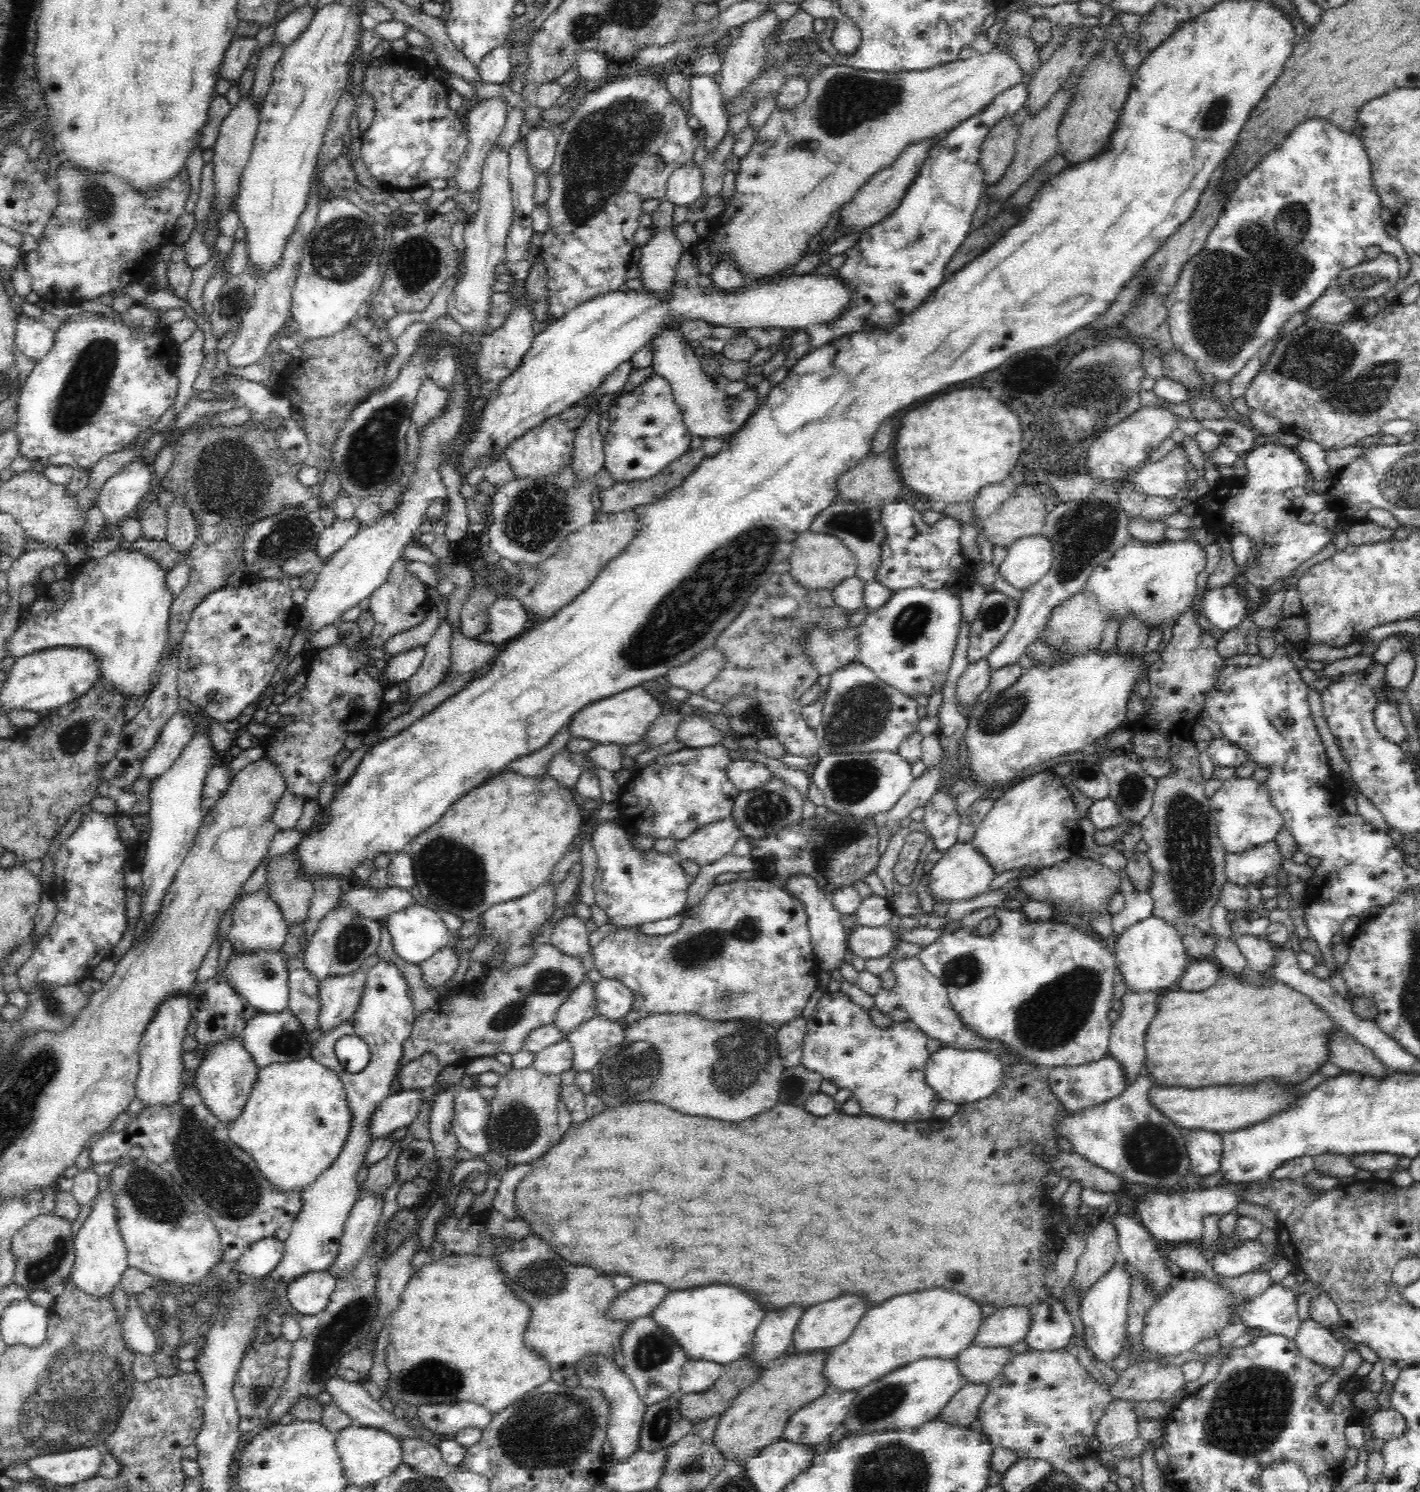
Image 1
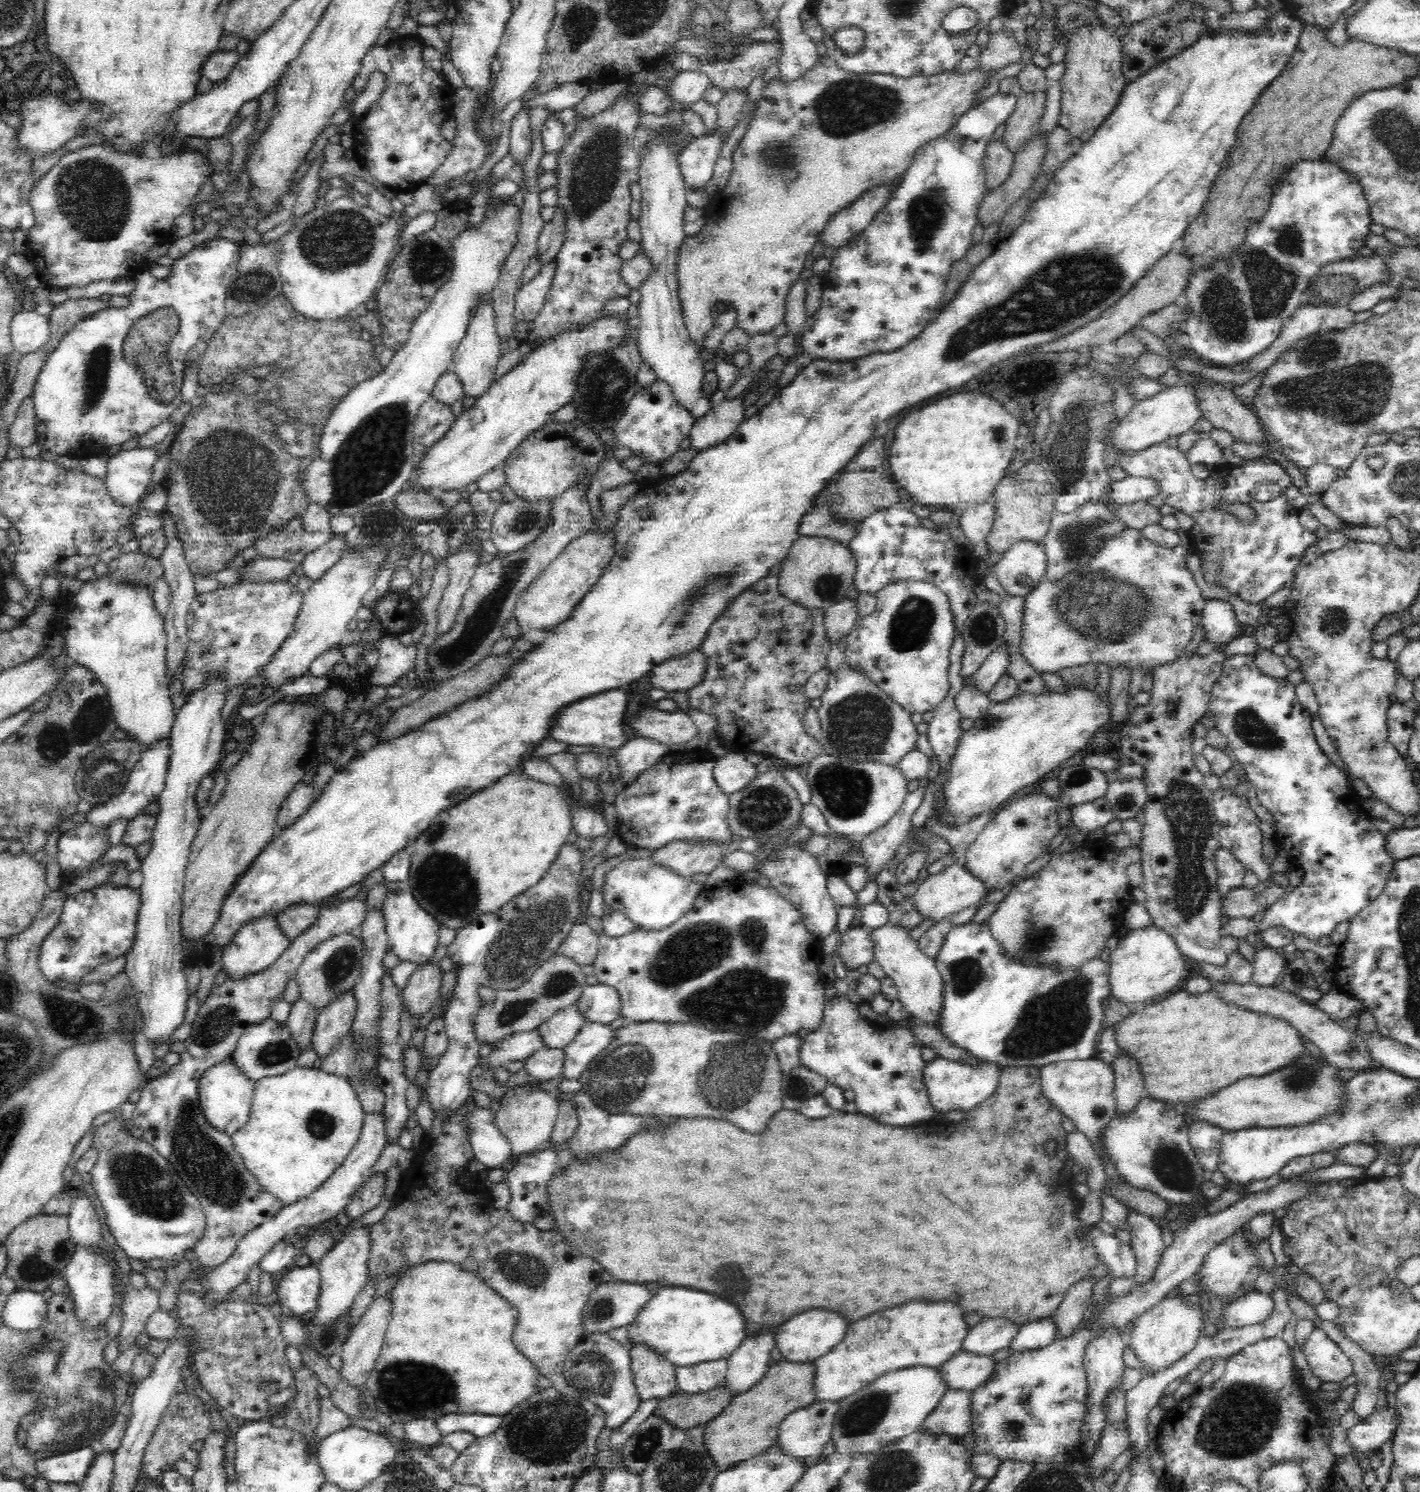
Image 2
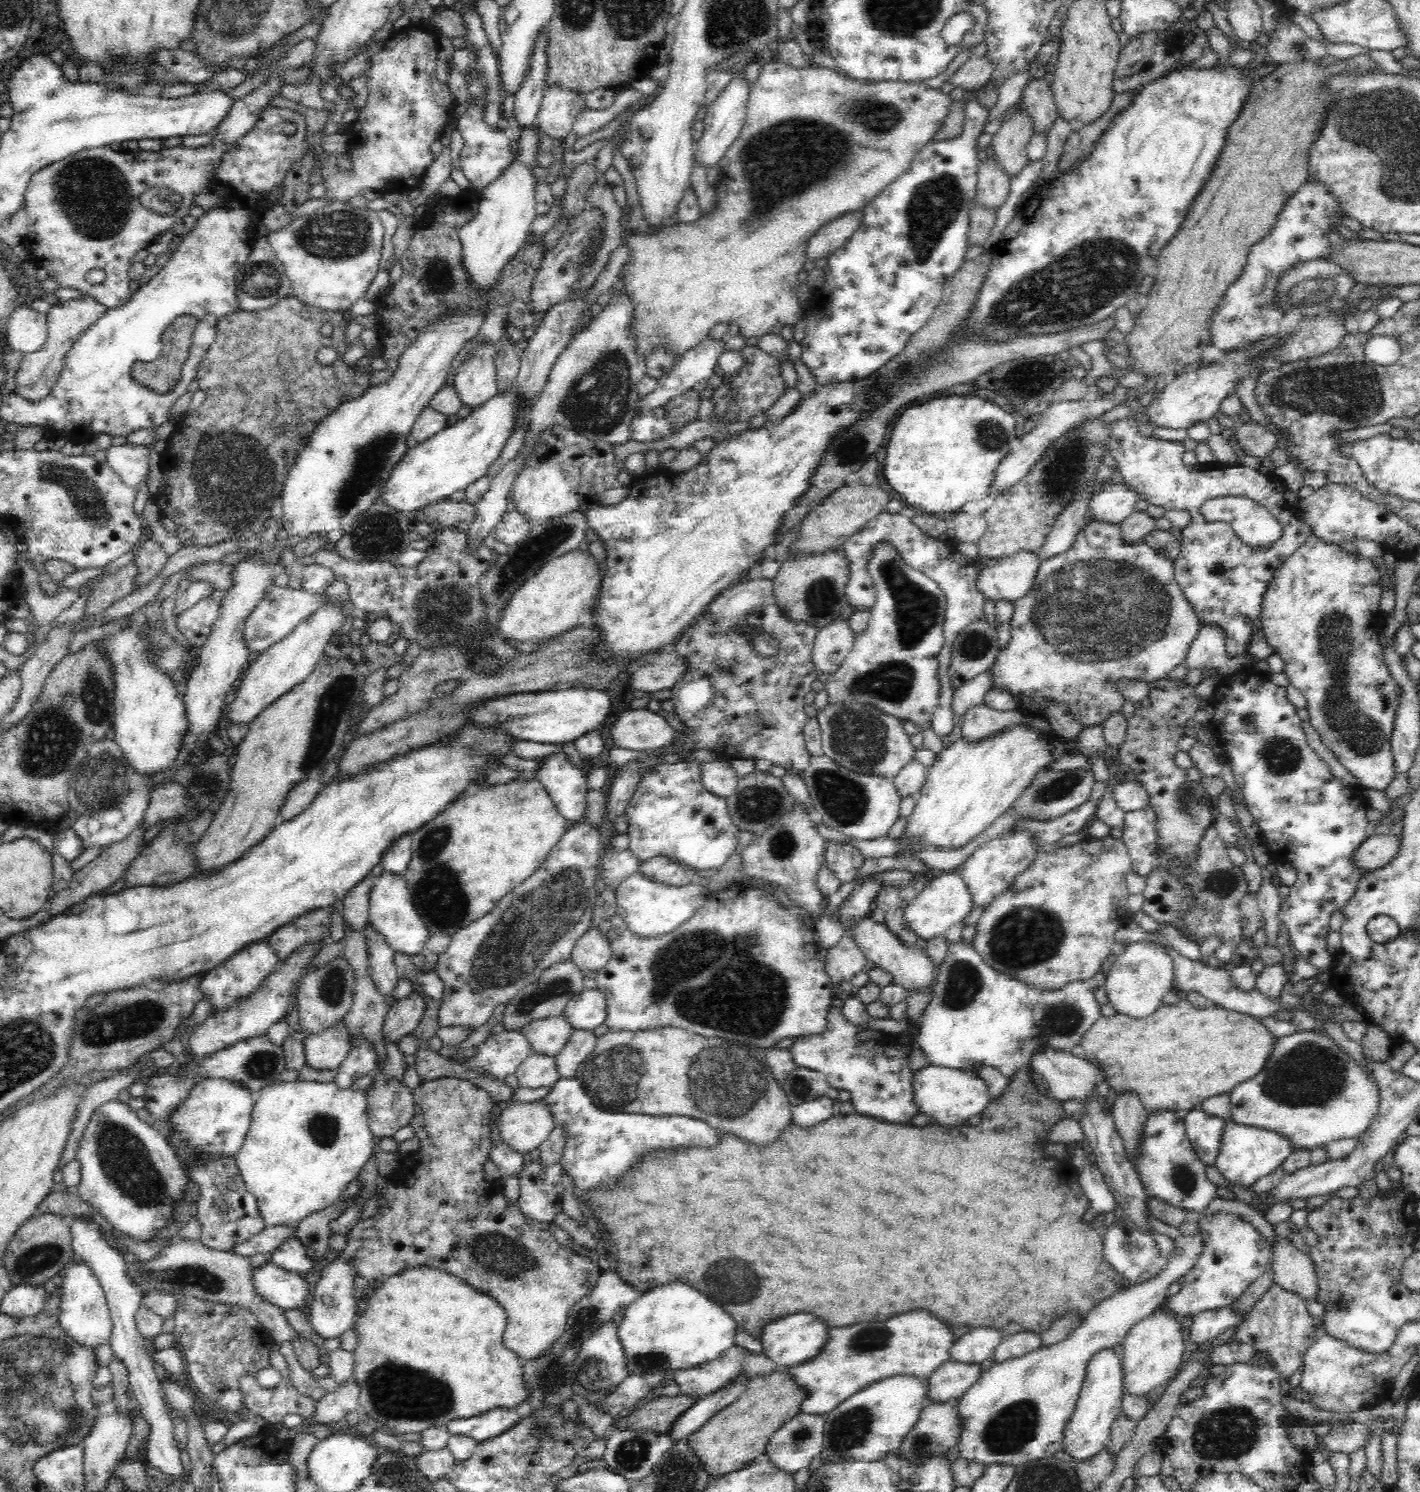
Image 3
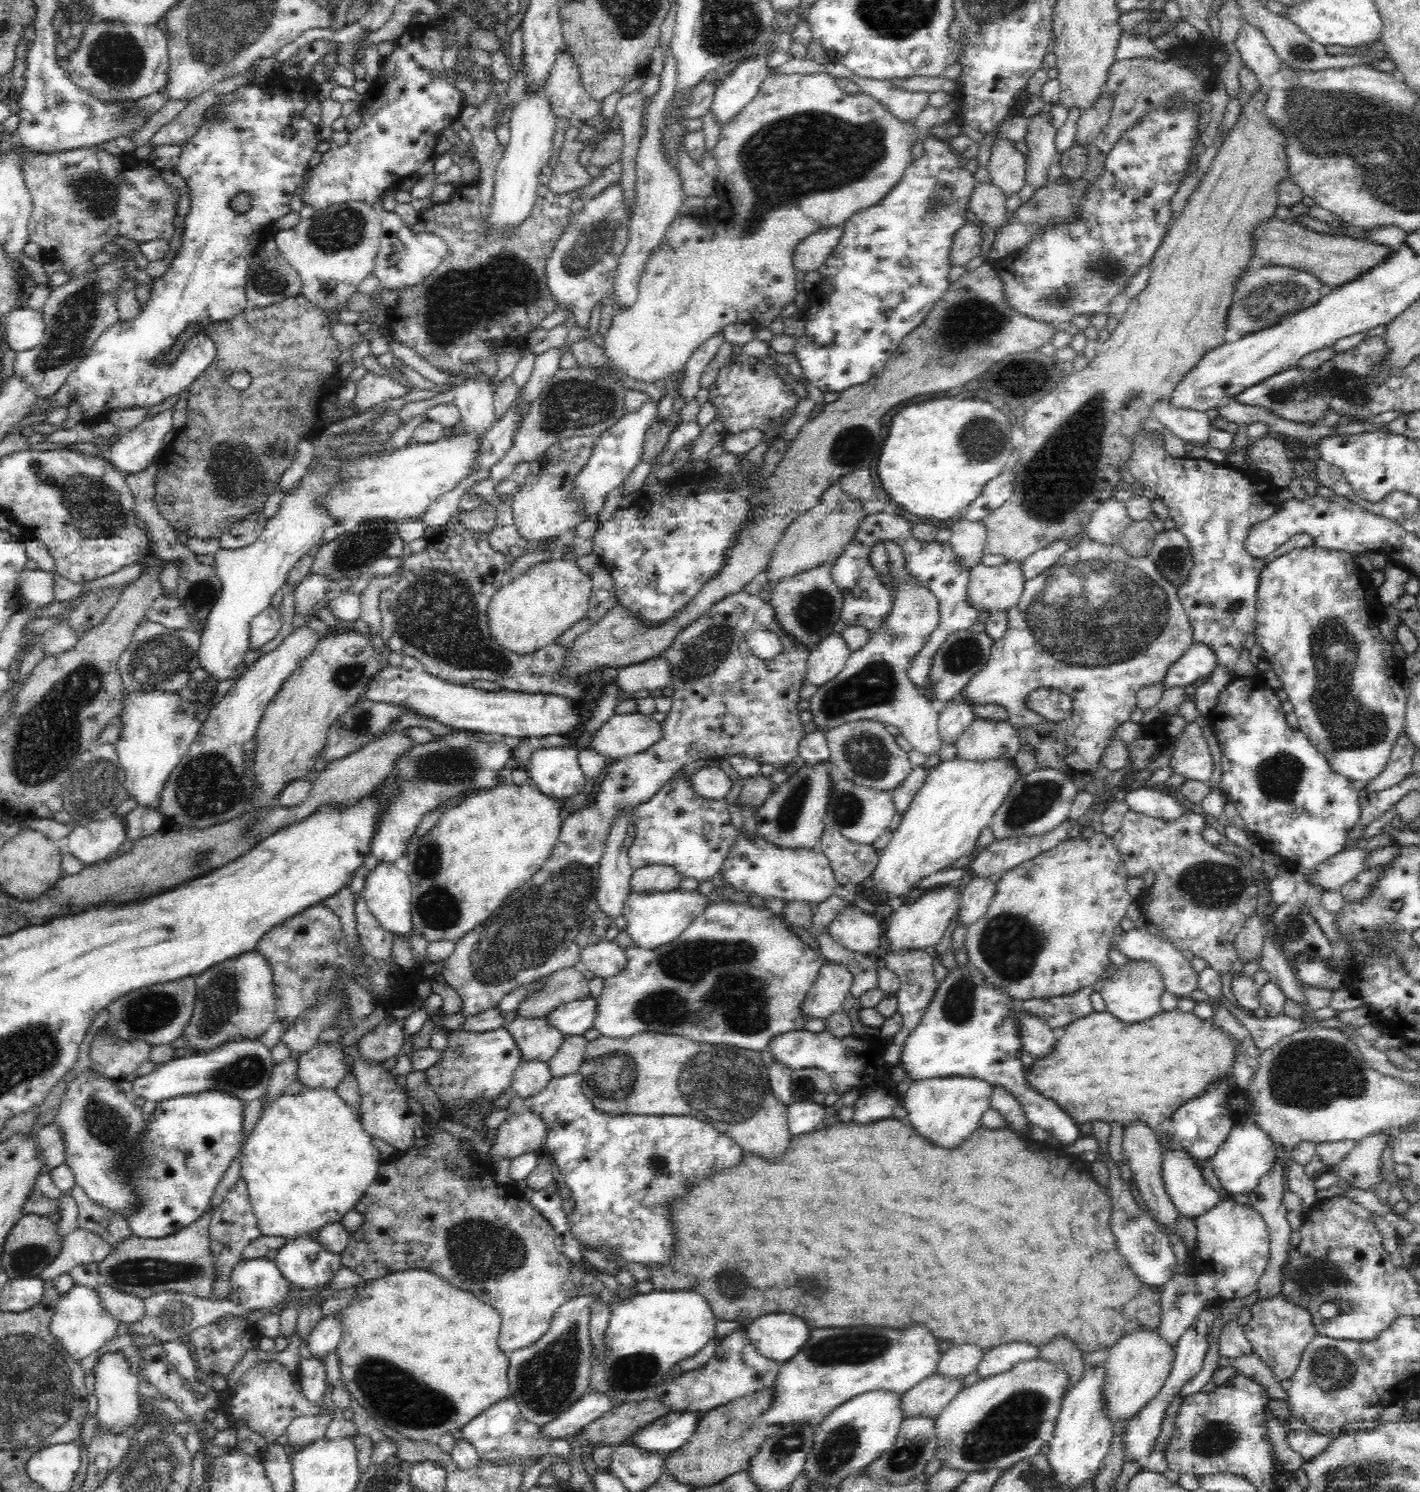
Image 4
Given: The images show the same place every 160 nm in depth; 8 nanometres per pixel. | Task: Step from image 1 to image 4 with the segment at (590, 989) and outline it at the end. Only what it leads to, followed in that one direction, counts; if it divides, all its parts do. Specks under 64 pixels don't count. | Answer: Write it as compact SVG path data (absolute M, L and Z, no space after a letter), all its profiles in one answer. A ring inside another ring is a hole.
M516 1017L506 1026L524 1062L548 1063L563 1043L564 1035L544 1018Z

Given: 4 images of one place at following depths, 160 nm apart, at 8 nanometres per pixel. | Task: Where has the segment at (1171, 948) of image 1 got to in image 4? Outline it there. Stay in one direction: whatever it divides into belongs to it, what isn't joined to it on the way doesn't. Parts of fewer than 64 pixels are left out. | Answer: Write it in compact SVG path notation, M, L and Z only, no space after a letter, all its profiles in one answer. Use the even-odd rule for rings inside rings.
M1132 961L1117 969L1111 978L1102 981L1101 996L1106 1011L1126 1024L1138 1024L1162 1011L1160 994L1165 988L1158 969L1148 961Z

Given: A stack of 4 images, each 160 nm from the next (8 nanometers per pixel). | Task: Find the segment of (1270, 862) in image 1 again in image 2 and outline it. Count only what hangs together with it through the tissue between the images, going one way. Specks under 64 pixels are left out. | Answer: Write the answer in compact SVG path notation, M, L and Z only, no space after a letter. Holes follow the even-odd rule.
M1222 846L1215 851L1214 860L1220 904L1223 904L1223 900L1232 890L1243 887L1243 877L1247 869Z

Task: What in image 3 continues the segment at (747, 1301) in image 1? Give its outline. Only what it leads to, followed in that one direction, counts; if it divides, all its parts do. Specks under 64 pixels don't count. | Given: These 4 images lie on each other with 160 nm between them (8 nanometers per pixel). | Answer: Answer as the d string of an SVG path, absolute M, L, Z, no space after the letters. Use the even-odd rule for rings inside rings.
M674 1282L674 1284L666 1284L665 1286L654 1288L651 1291L642 1293L636 1301L633 1301L628 1307L625 1307L622 1321L617 1325L617 1336L620 1339L623 1354L627 1360L628 1375L645 1375L654 1373L670 1374L674 1371L694 1368L694 1366L699 1366L702 1362L708 1363L716 1358L719 1358L725 1351L728 1351L728 1348L736 1345L734 1341L736 1328L736 1322L723 1310L723 1308L716 1306L716 1304L712 1304L706 1296L702 1296L702 1294L700 1294L698 1290L694 1290L692 1286L682 1284L682 1282Z

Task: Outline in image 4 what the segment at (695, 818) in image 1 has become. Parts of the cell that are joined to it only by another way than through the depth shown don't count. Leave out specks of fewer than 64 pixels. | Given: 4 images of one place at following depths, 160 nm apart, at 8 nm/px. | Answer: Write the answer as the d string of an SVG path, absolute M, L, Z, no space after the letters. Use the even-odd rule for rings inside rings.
M686 778L668 781L648 801L633 809L630 822L638 828L628 852L633 871L653 864L672 866L682 878L696 879L698 883L720 874L724 859L740 834L731 824L726 801L696 795Z

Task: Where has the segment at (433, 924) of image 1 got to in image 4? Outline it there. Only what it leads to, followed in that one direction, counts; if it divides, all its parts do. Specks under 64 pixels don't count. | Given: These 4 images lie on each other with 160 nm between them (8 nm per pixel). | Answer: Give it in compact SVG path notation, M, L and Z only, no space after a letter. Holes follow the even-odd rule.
M380 863L368 872L362 893L370 912L376 917L380 926L398 936L412 934L411 920L411 881L407 870L400 870L394 863Z

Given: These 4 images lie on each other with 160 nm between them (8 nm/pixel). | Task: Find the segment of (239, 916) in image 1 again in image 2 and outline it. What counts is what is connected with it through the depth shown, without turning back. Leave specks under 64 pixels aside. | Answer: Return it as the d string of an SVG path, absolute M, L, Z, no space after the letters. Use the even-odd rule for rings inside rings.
M275 917L253 918L252 921L240 928L233 936L232 942L223 950L220 970L225 972L226 978L232 977L236 981L244 980L245 977L258 974L274 964L287 951L290 944L291 941L287 939L287 936L280 932Z

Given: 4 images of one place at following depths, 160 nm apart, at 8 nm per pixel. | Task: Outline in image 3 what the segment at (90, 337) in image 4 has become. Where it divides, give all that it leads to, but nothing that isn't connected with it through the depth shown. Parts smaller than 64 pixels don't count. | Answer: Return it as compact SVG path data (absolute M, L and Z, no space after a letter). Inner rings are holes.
M81 294L79 298L69 300L58 300L58 304L52 304L48 308L47 316L47 338L45 344L38 351L30 355L23 354L16 377L15 377L15 395L24 398L30 402L38 403L42 398L52 392L60 377L62 366L64 366L65 357L68 356L73 342L94 324L108 308L105 304L96 300L88 294Z

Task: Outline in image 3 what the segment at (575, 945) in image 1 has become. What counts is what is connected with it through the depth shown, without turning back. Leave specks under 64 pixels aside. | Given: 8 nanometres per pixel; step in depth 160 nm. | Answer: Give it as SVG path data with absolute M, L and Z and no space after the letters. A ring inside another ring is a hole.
M589 929L576 942L571 960L582 971L593 970L596 972L609 963L612 957L612 944L598 929Z

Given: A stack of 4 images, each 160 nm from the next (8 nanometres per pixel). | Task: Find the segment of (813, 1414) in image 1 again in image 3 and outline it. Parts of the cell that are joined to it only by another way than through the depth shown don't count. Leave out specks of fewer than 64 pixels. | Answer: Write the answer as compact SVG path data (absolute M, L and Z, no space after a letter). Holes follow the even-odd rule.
M799 1413L792 1420L786 1422L772 1434L768 1441L765 1454L770 1459L770 1464L787 1473L798 1472L801 1468L807 1468L810 1461L823 1450L823 1437L825 1417Z

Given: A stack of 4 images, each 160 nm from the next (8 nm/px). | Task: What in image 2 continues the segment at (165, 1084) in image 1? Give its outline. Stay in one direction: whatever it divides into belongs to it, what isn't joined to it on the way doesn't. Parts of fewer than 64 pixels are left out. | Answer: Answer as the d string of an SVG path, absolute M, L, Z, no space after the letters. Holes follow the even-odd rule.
M214 674L208 678L196 691L185 694L184 704L177 709L175 721L169 739L170 756L168 758L167 777L164 790L158 797L160 816L155 818L156 827L153 828L152 852L141 862L144 884L140 886L141 905L137 913L136 936L128 958L125 958L125 976L130 984L134 985L134 992L138 995L137 1004L143 1014L144 1028L141 1035L153 1040L160 1046L170 1038L174 1029L184 1022L184 1011L188 1000L187 980L184 974L184 961L182 956L184 948L181 941L181 894L184 892L185 871L188 864L191 845L194 836L200 827L199 809L195 799L196 788L199 782L208 774L214 774L222 758L224 746L224 723L222 720L222 707L225 703L225 683L221 682L221 675Z

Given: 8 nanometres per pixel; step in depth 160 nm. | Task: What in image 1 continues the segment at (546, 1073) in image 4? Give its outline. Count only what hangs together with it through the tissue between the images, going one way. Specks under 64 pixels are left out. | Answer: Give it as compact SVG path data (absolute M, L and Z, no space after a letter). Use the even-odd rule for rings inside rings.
M562 1038L534 1055L532 1066L541 1073L555 1076L572 1069L572 1047L568 1038Z

